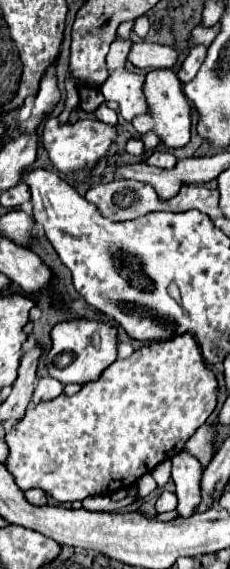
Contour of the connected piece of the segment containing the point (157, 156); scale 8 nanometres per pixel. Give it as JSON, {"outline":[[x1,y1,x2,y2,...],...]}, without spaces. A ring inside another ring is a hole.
{"outline":[[153,150,153,152,149,152,149,154,145,156,145,164,157,166,157,168,171,168,175,162,177,162,177,158,175,158,171,152]]}

